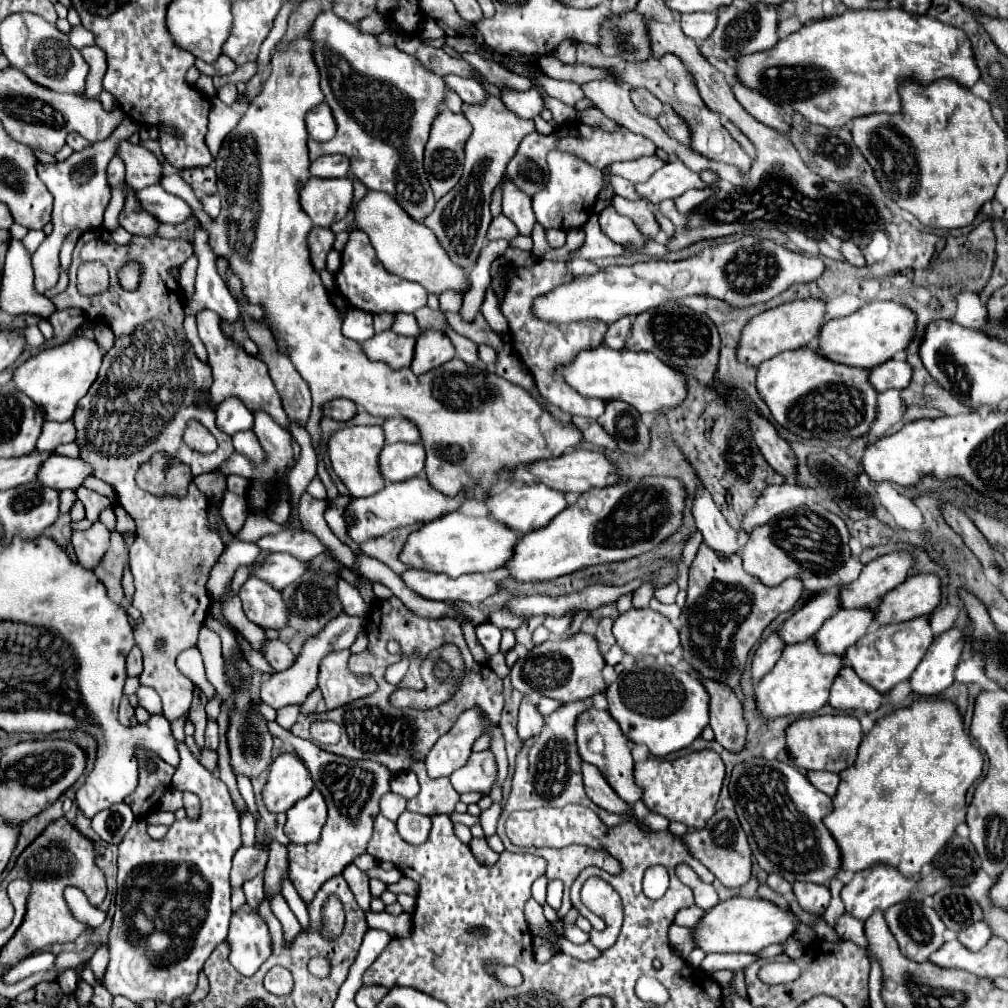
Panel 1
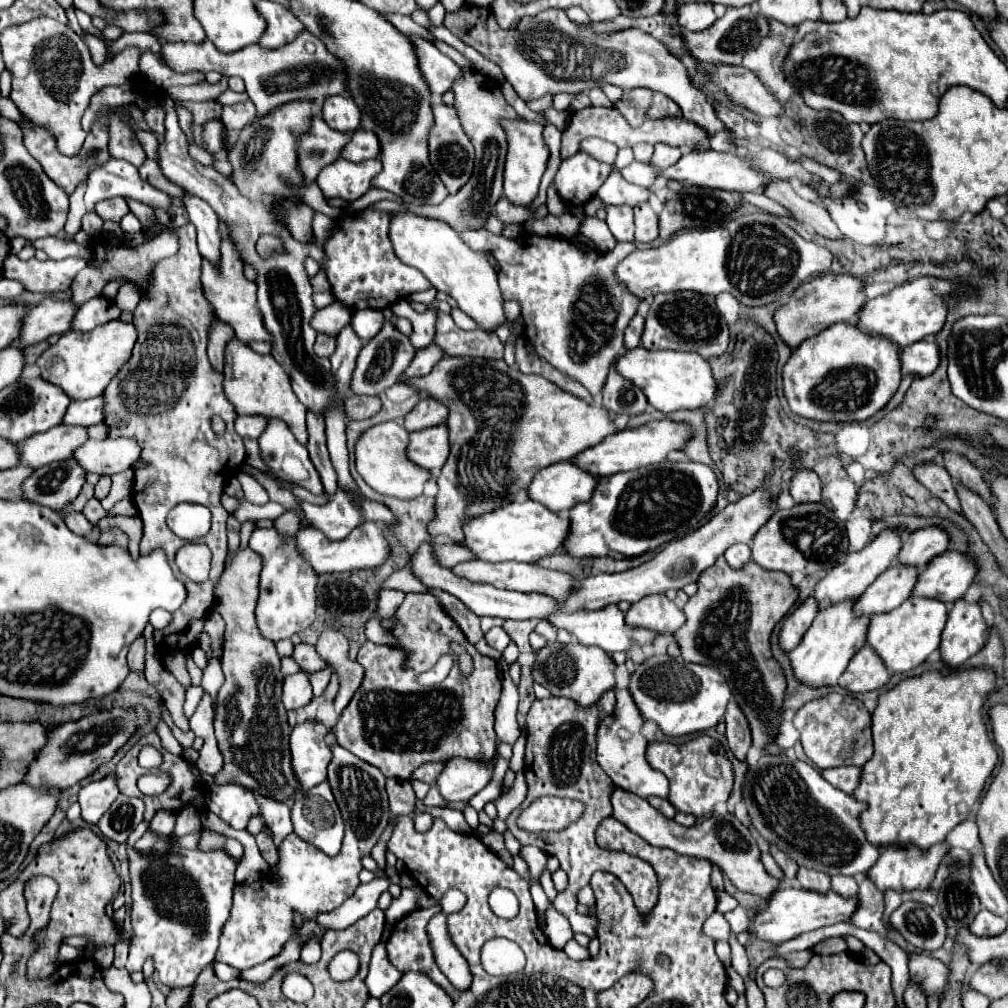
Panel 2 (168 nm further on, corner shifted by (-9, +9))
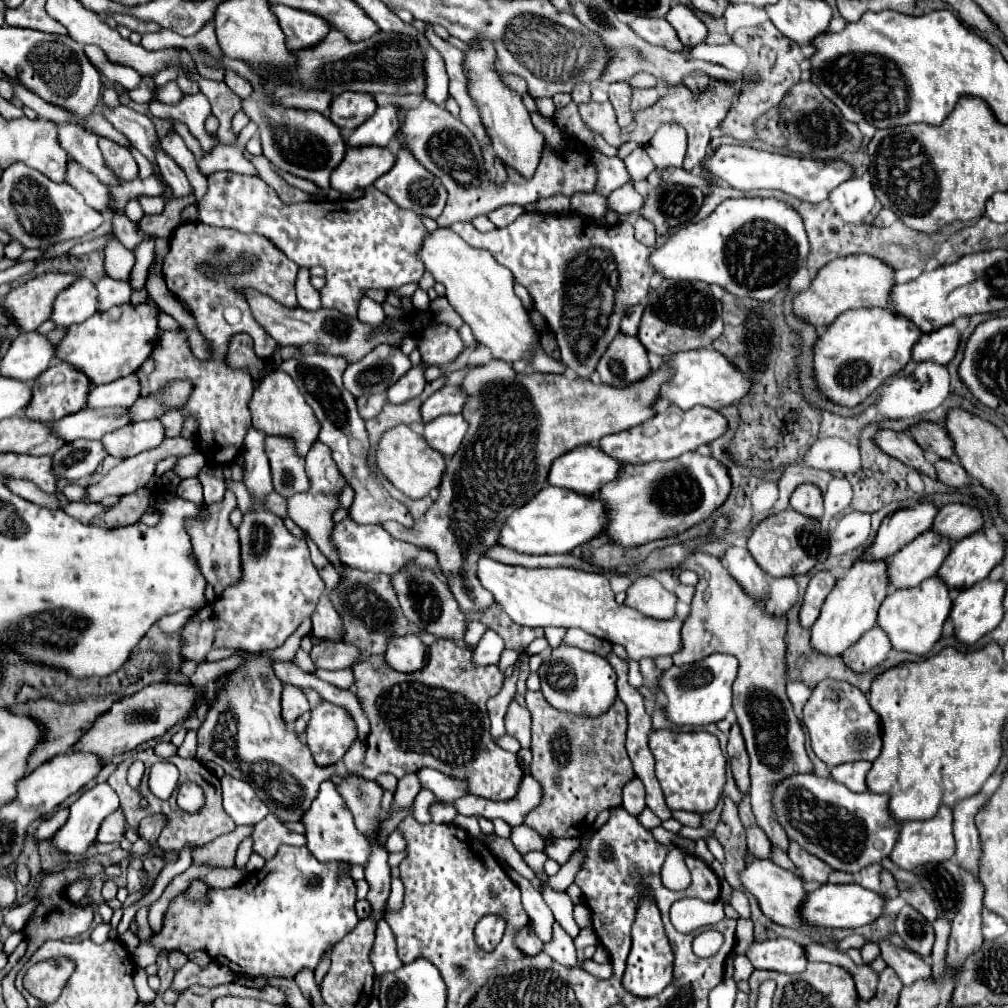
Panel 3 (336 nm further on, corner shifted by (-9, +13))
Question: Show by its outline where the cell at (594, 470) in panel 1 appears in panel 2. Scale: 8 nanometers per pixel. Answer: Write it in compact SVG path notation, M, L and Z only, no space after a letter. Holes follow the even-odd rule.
M653 420L639 428L633 428L633 430L627 428L617 434L605 436L605 440L601 440L601 444L595 444L595 446L587 448L585 452L579 452L573 458L573 462L585 472L593 472L593 476L613 476L617 472L637 470L637 468L643 468L649 464L663 462L669 452L683 448L683 444L687 442L689 436L691 436L691 428L685 424L677 424L671 420Z

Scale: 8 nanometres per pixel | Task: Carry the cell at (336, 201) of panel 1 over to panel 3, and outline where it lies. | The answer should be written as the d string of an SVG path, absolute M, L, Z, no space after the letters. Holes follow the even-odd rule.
M349 148L343 162L331 174L331 188L339 190L341 194L351 194L359 188L367 188L379 176L389 172L395 162L397 154L391 152L391 148Z

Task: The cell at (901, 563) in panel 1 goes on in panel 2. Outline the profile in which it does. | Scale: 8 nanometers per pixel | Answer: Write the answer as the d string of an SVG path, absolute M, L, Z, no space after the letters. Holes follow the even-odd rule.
M927 526L917 532L911 532L907 540L903 542L897 562L903 566L913 568L925 568L929 560L933 560L937 554L945 552L949 546L949 536L937 526Z

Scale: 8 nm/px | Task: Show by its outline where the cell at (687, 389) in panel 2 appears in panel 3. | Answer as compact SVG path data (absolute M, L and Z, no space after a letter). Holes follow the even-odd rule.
M699 348L699 350L687 350L671 354L667 360L675 368L675 378L661 386L661 398L671 400L681 410L689 410L697 404L719 410L723 406L737 404L741 398L749 394L751 378L743 374L733 362L729 362L721 352L715 348Z

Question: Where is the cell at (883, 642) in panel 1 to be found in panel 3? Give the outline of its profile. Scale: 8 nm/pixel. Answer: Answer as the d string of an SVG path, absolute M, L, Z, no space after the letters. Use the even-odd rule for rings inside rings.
M933 576L929 580L923 580L917 588L891 590L879 608L877 624L887 632L895 650L921 656L927 654L933 648L933 644L939 640L951 604L953 602L949 596L949 586L939 576Z

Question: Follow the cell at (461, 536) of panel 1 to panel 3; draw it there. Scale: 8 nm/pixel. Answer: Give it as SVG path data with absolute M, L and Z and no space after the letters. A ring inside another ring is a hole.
M545 486L529 504L515 510L501 528L501 546L523 554L567 554L603 534L609 524L609 512L601 500L573 494L567 488Z

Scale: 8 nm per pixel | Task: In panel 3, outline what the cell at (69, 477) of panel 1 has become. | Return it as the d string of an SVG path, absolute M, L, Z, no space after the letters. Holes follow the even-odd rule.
M159 420L133 422L101 438L105 450L115 458L131 458L137 452L157 448L163 440L165 440L165 430Z

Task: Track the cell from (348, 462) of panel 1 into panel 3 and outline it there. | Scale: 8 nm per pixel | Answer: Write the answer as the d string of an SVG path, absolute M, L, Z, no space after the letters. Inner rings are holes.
M401 424L385 432L385 436L381 438L377 450L377 468L391 480L395 488L399 488L409 498L423 498L431 488L439 488L447 460L445 456L441 456L441 452L433 450L421 434L415 434L409 426Z

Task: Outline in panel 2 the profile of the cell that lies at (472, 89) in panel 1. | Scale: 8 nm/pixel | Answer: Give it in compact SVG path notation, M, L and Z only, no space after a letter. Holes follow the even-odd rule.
M411 36L411 40L417 48L421 74L425 78L425 82L429 84L431 92L435 92L435 94L447 92L453 86L453 80L457 80L457 76L461 76L459 66L451 58L441 54L435 44L415 38L415 36Z

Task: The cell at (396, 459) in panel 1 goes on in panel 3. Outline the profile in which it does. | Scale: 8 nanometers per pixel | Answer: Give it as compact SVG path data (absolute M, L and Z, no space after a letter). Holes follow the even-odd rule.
M447 414L447 416L439 416L431 422L427 422L423 436L445 458L451 458L457 452L457 448L461 446L461 440L463 440L467 428L469 428L469 424L465 424L461 414Z

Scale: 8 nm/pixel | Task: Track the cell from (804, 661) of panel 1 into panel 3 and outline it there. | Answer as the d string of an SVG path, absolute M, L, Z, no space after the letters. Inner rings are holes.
M861 558L855 560L847 574L837 580L835 588L825 598L821 616L811 628L813 648L829 656L843 654L851 644L855 644L861 638L861 634L865 634L877 624L877 608L885 600L887 592L889 592L887 560L861 560Z

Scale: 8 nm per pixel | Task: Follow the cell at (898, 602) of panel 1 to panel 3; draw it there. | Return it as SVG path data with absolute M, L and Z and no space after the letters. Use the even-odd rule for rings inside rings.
M985 532L969 534L953 544L949 558L939 568L937 576L941 576L949 588L969 588L989 576L989 572L1003 560L1005 550L1005 538L989 542Z

